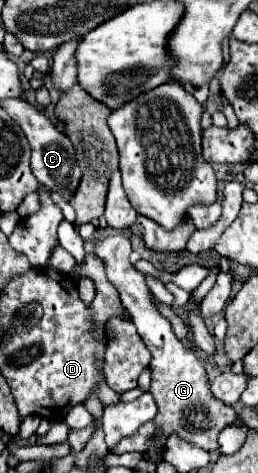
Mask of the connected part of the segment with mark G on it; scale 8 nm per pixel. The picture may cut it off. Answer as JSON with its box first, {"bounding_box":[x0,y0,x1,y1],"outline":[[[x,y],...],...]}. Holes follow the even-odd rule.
{"bounding_box":[92,235,236,455],"outline":[[[124,235],[106,237],[98,243],[94,243],[94,249],[92,249],[92,253],[102,261],[108,281],[118,289],[122,305],[132,315],[132,321],[134,321],[144,345],[148,347],[148,351],[152,355],[152,361],[150,361],[150,365],[152,365],[150,393],[152,393],[152,397],[158,405],[158,413],[152,421],[144,423],[130,437],[124,437],[110,451],[116,453],[116,455],[122,455],[122,453],[128,453],[128,451],[146,451],[150,441],[164,447],[170,435],[178,435],[180,439],[184,439],[192,445],[198,445],[204,451],[214,451],[214,449],[218,449],[220,431],[236,419],[236,411],[214,399],[204,365],[194,355],[194,351],[190,351],[182,345],[182,341],[174,335],[170,321],[164,319],[156,311],[154,303],[148,299],[150,289],[144,281],[144,275],[140,271],[136,271],[136,267],[128,261],[130,251],[132,251],[130,241]],[[158,431],[162,431],[162,433],[158,435]]]}

